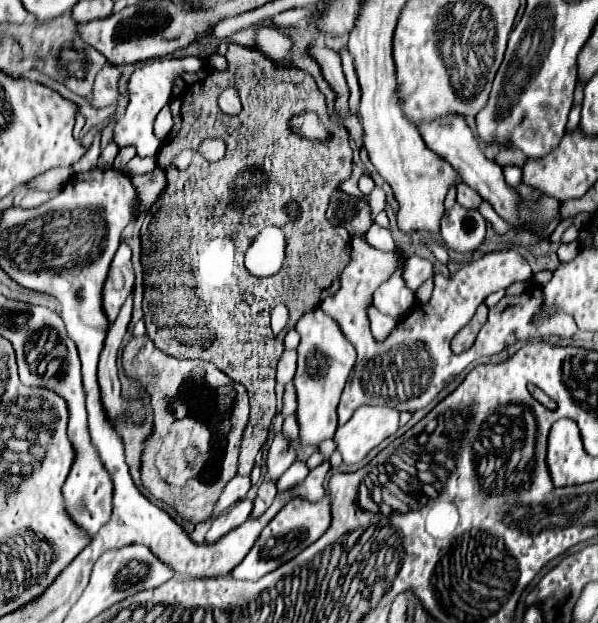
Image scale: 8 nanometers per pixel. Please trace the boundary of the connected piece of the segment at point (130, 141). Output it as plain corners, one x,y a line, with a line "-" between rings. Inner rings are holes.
162,57
162,59
154,59
154,63
146,61
142,67
138,67
130,75
130,81
128,81
130,103
128,103
126,115
122,119
118,119
116,125
114,125
114,141
120,147
134,145
138,149
140,157
156,155
158,149
162,147
162,139
158,139
156,133
154,133
154,119
156,119
158,111
164,107
164,103
170,99
174,79
180,77
182,73
194,73
194,71
198,71
202,67
204,67
204,61
198,59
198,57
184,57
184,59

